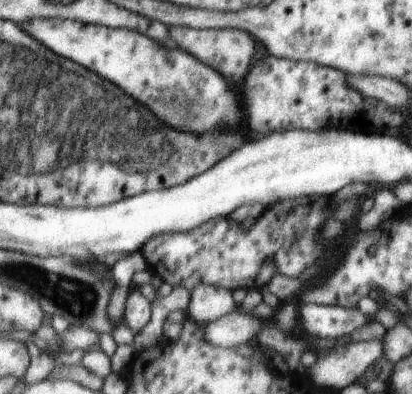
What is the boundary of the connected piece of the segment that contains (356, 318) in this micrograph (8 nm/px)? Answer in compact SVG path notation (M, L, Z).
M309 303L299 309L299 323L303 333L307 331L311 337L341 339L365 323L365 314L357 309Z

